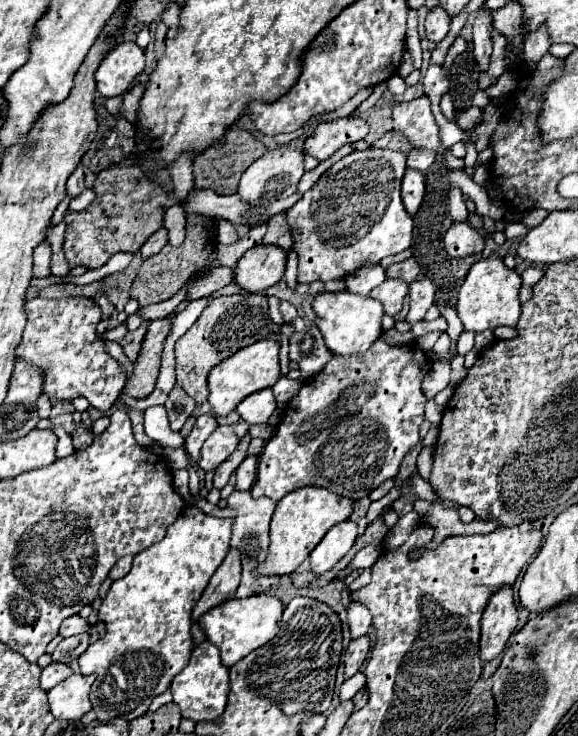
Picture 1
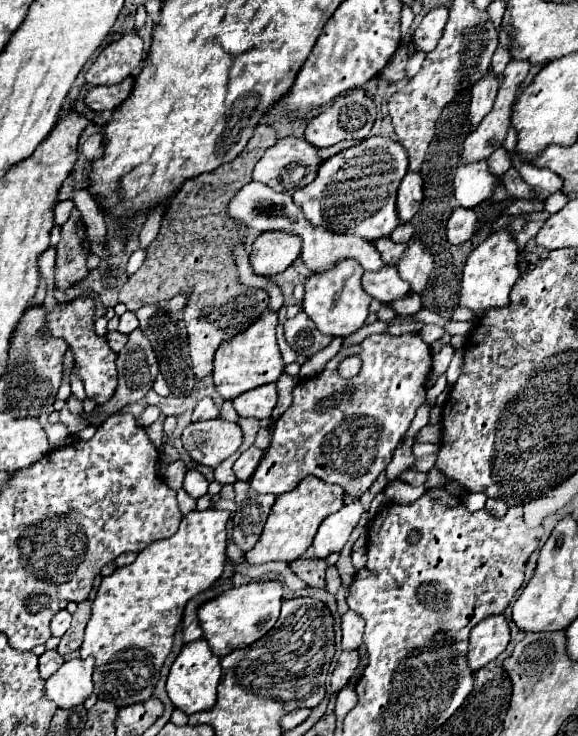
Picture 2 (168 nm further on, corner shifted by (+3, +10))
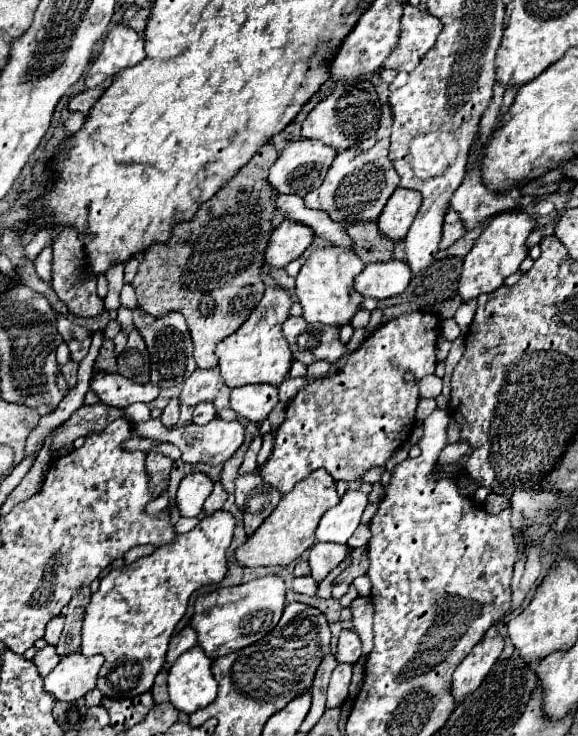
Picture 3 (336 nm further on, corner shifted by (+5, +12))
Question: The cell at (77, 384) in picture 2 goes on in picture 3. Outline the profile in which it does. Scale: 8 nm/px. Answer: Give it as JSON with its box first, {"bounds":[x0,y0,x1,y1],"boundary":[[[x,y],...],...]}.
{"bounds":[56,314,92,362],"boundary":[[[56,314],[56,323],[63,341],[69,347],[71,360],[75,362],[83,360],[90,349],[92,333],[59,314]]]}

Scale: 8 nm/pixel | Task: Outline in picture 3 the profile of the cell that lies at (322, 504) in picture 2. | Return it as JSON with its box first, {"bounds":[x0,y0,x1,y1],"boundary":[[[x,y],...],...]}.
{"bounds":[236,468,340,566],"boundary":[[[324,468],[312,472],[308,478],[300,480],[292,492],[284,494],[276,510],[266,518],[266,522],[236,550],[236,562],[246,566],[286,566],[300,558],[308,548],[314,546],[316,526],[326,510],[336,506],[340,496],[334,488],[334,480]]]}

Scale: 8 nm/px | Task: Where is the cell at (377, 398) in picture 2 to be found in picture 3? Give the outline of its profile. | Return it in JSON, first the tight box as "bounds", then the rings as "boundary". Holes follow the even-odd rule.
{"bounds":[262,312,440,494],"boundary":[[[406,312],[400,314],[386,324],[382,324],[374,334],[370,334],[358,350],[354,350],[346,366],[332,378],[316,380],[302,388],[294,400],[288,402],[286,420],[276,430],[274,450],[268,462],[262,466],[262,478],[272,484],[282,494],[290,492],[302,478],[310,476],[310,472],[318,468],[326,468],[334,480],[356,482],[366,470],[374,466],[384,466],[392,452],[402,446],[412,428],[414,428],[414,412],[418,406],[418,382],[434,374],[436,370],[436,340],[440,336],[440,318],[428,312]],[[412,372],[414,380],[404,380],[404,374]]]}

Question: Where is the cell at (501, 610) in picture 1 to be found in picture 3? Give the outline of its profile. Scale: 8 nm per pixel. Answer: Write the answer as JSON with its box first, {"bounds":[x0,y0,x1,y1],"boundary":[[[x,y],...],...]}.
{"bounds":[452,634,504,706],"boundary":[[[486,634],[480,644],[468,654],[468,658],[456,668],[452,680],[452,696],[454,706],[460,706],[470,694],[474,694],[484,678],[488,676],[490,668],[498,660],[504,648],[504,638],[500,634]]]}

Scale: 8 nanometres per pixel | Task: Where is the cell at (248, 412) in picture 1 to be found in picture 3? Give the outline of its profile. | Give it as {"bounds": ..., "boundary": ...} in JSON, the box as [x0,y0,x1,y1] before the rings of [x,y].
{"bounds":[230,384,278,422],"boundary":[[[268,384],[240,386],[234,388],[230,396],[230,408],[250,422],[266,420],[276,404],[278,404],[278,388],[272,388]]]}

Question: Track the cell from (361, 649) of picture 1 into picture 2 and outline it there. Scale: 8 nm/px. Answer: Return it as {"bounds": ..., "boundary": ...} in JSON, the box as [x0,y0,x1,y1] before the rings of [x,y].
{"bounds":[330,650,360,692],"boundary":[[[344,650],[344,652],[340,654],[338,664],[336,664],[334,672],[332,672],[332,680],[330,680],[334,692],[342,690],[342,688],[348,684],[350,676],[354,674],[354,670],[356,670],[356,666],[358,666],[358,660],[360,660],[358,650]]]}

